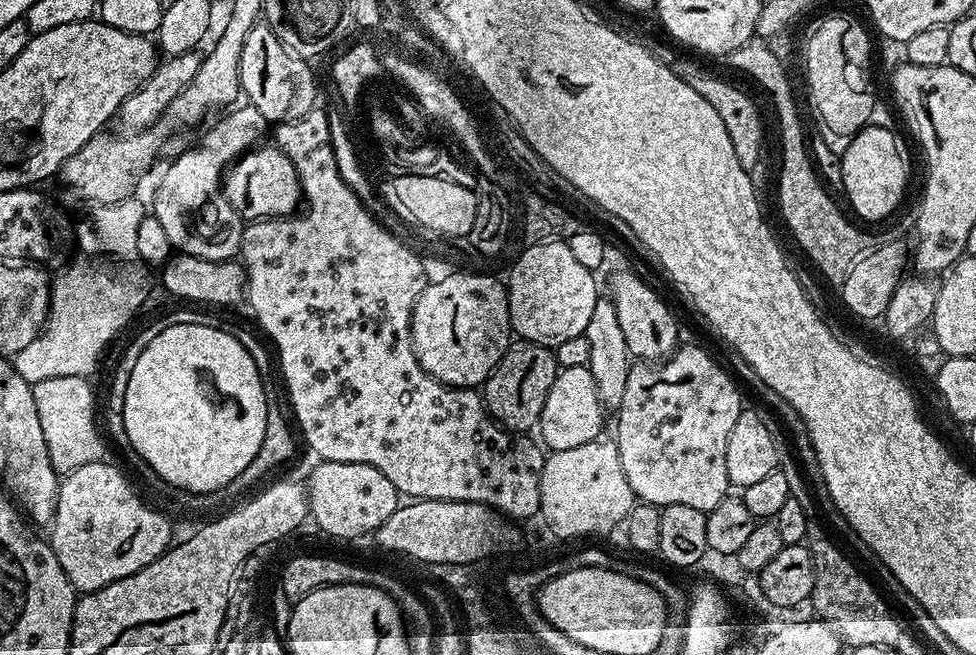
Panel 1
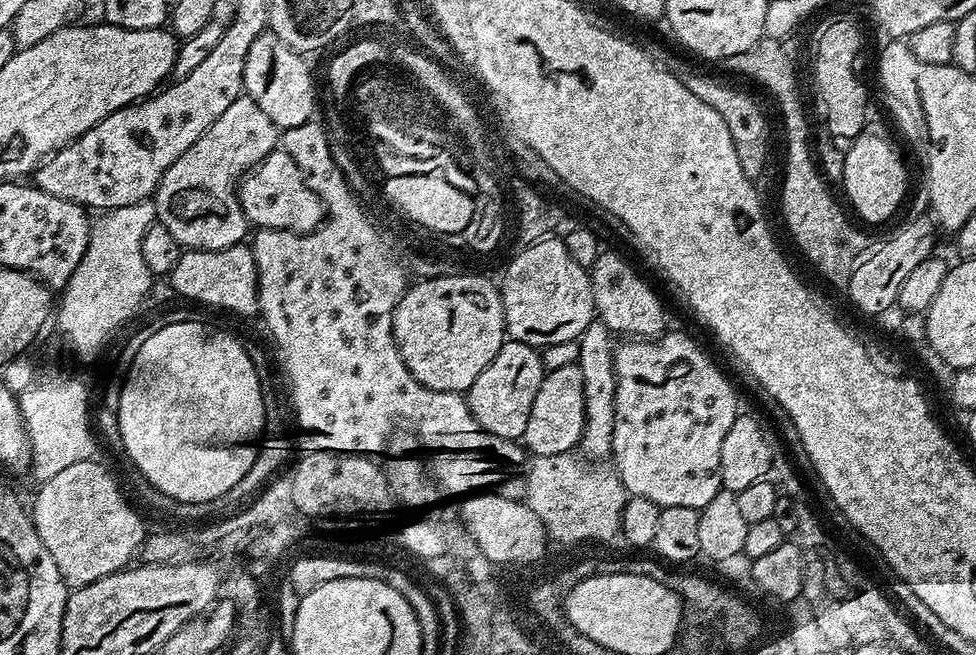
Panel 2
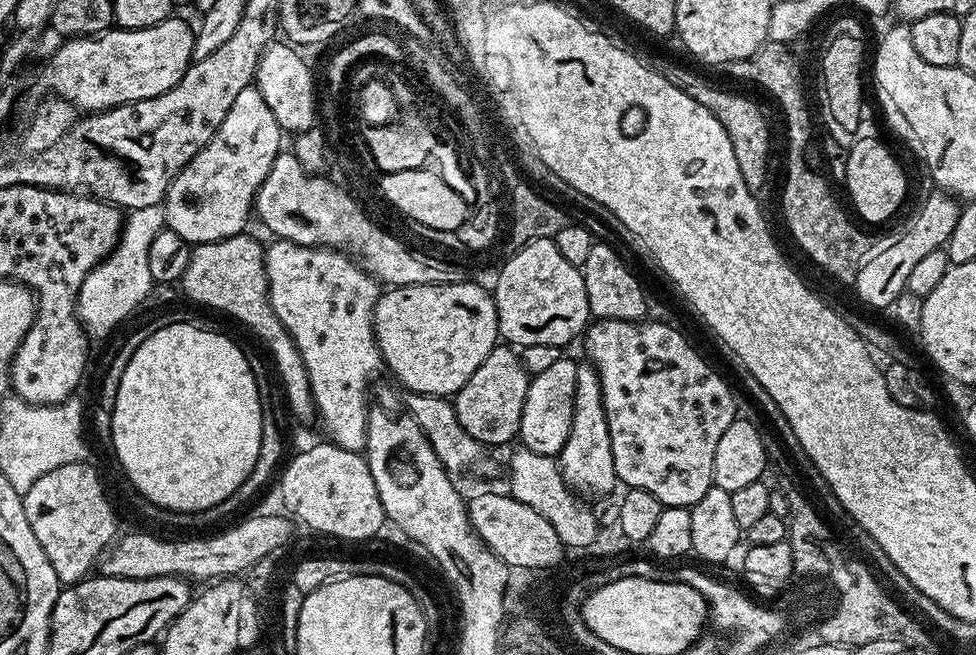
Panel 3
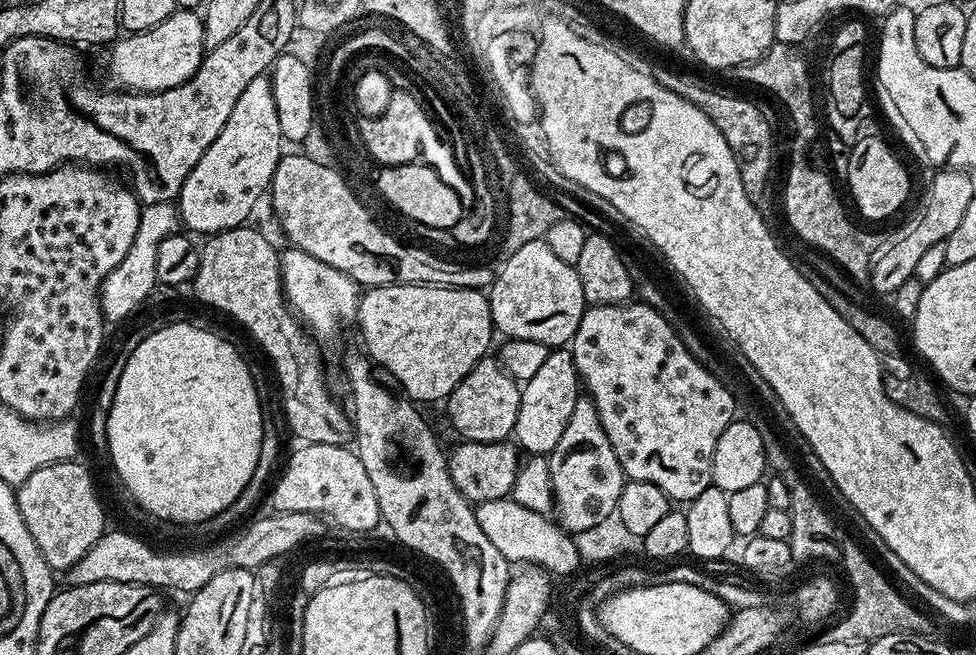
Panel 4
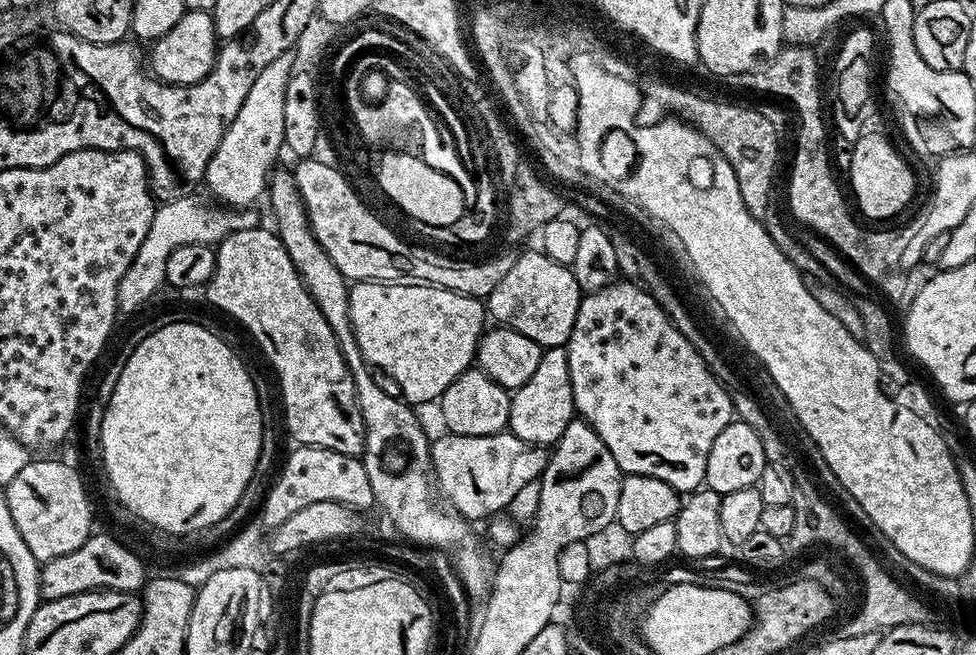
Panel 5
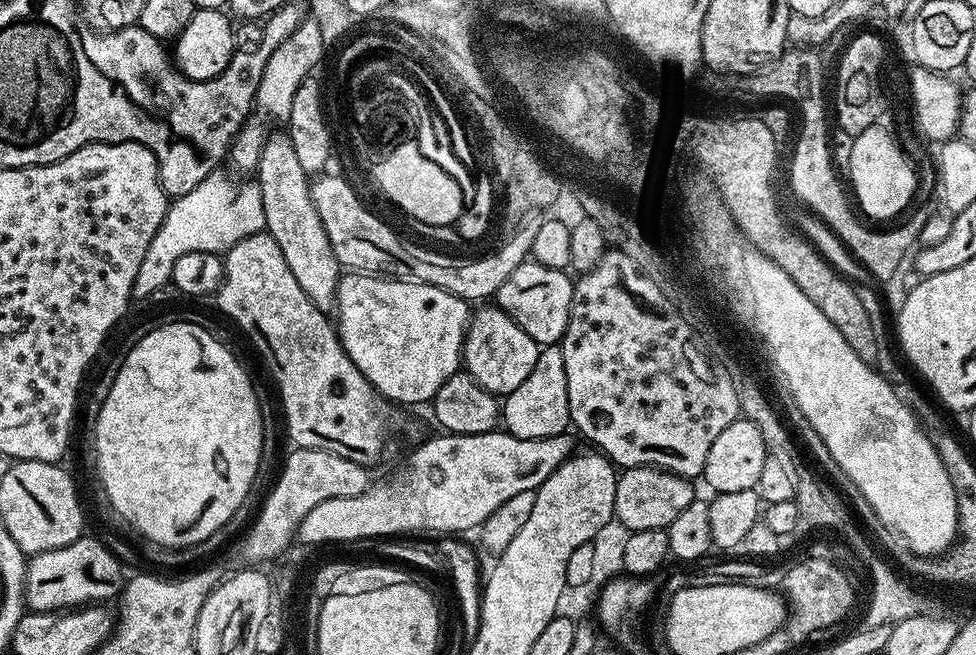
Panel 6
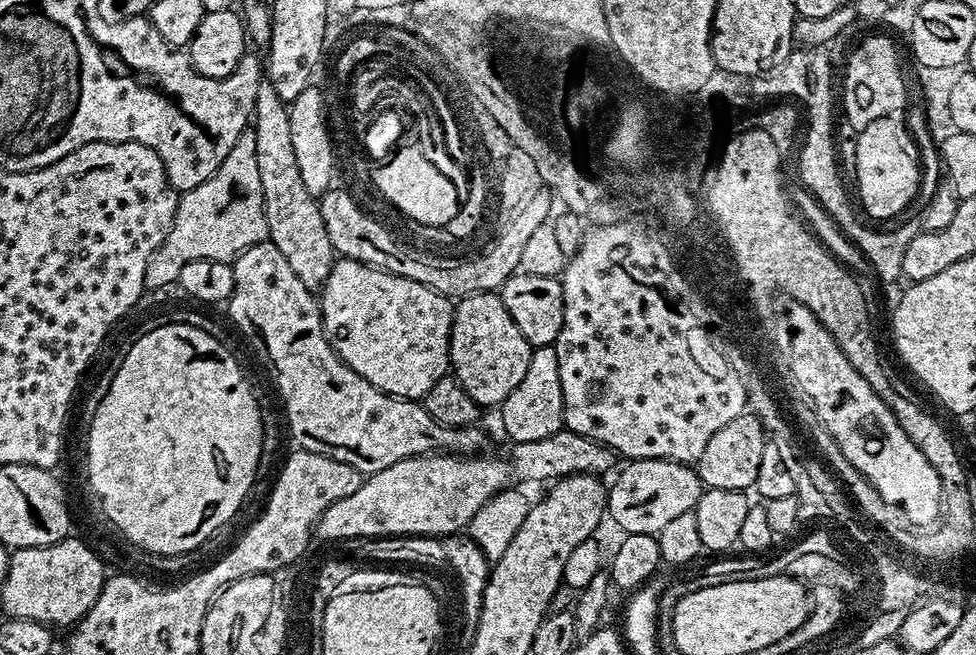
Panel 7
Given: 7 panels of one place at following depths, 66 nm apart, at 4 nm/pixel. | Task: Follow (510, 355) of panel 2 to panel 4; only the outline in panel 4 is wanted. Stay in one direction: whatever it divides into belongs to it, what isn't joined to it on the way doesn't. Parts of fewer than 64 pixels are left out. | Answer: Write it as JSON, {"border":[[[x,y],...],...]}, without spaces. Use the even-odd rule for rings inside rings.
{"border":[[[485,358],[477,362],[474,370],[454,386],[448,395],[448,420],[461,441],[470,442],[505,442],[515,433],[518,422],[521,385],[513,378],[499,359]]]}

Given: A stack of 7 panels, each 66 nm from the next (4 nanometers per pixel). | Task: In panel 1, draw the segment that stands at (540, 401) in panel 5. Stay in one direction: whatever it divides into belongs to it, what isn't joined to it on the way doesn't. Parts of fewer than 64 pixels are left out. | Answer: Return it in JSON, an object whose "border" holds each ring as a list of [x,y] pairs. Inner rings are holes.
{"border":[[[588,367],[560,368],[554,378],[554,386],[550,386],[550,394],[546,394],[546,404],[542,406],[539,439],[545,449],[553,452],[574,450],[574,446],[582,446],[603,433],[600,431],[604,428],[604,415],[606,409],[598,398],[598,386],[594,386],[594,376]]]}

